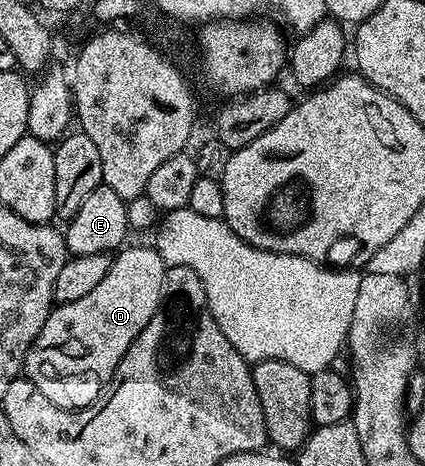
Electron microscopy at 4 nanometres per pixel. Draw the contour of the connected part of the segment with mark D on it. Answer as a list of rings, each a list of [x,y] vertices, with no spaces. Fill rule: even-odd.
[[[153,245],[129,246],[113,255],[108,276],[88,296],[51,309],[44,328],[26,353],[25,377],[60,408],[82,410],[101,396],[120,360],[162,302],[166,263]]]

